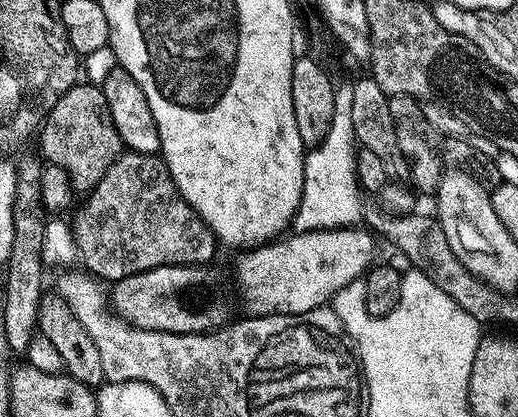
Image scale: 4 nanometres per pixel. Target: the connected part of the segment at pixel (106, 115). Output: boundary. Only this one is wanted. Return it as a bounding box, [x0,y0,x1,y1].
[37,82,125,193]

